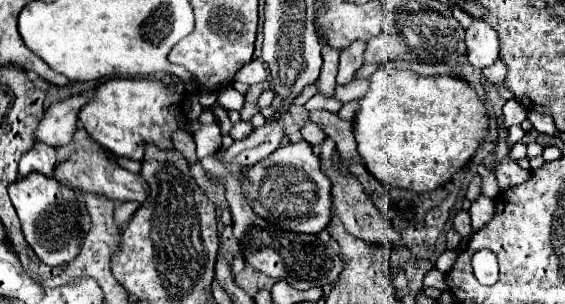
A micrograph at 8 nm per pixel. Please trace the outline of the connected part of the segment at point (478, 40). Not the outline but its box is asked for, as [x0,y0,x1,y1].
[466,21,498,67]

